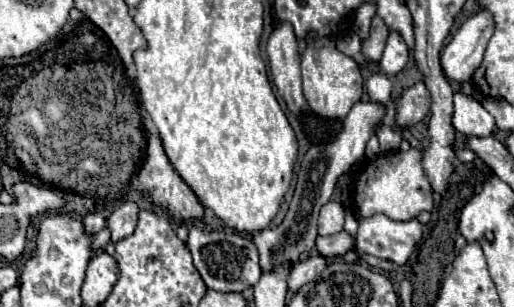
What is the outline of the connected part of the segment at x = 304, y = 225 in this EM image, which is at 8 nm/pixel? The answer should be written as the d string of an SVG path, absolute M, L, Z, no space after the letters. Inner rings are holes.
M356 102L352 106L352 110L348 112L348 116L344 118L342 130L336 136L332 136L328 142L324 142L322 148L312 146L304 154L304 158L300 162L300 170L298 170L294 196L292 196L292 202L288 206L284 220L278 226L262 230L258 236L252 238L252 242L258 248L262 274L266 274L268 270L274 270L280 264L294 266L294 264L298 264L298 258L302 252L310 252L314 248L314 240L318 236L316 220L318 220L320 208L330 200L330 196L338 184L338 178L342 174L348 174L350 168L364 156L364 146L366 146L368 138L376 132L376 126L382 122L384 116L386 116L384 104Z

